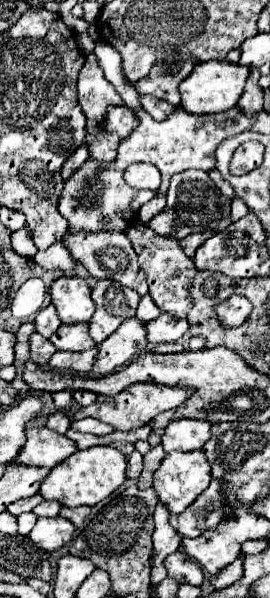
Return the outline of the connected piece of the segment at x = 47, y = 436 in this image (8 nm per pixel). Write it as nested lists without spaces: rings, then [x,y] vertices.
[[[28,428],[26,444],[22,448],[22,454],[18,454],[16,462],[54,468],[74,452],[78,452],[76,442],[66,438],[64,434],[58,434],[50,428]]]

